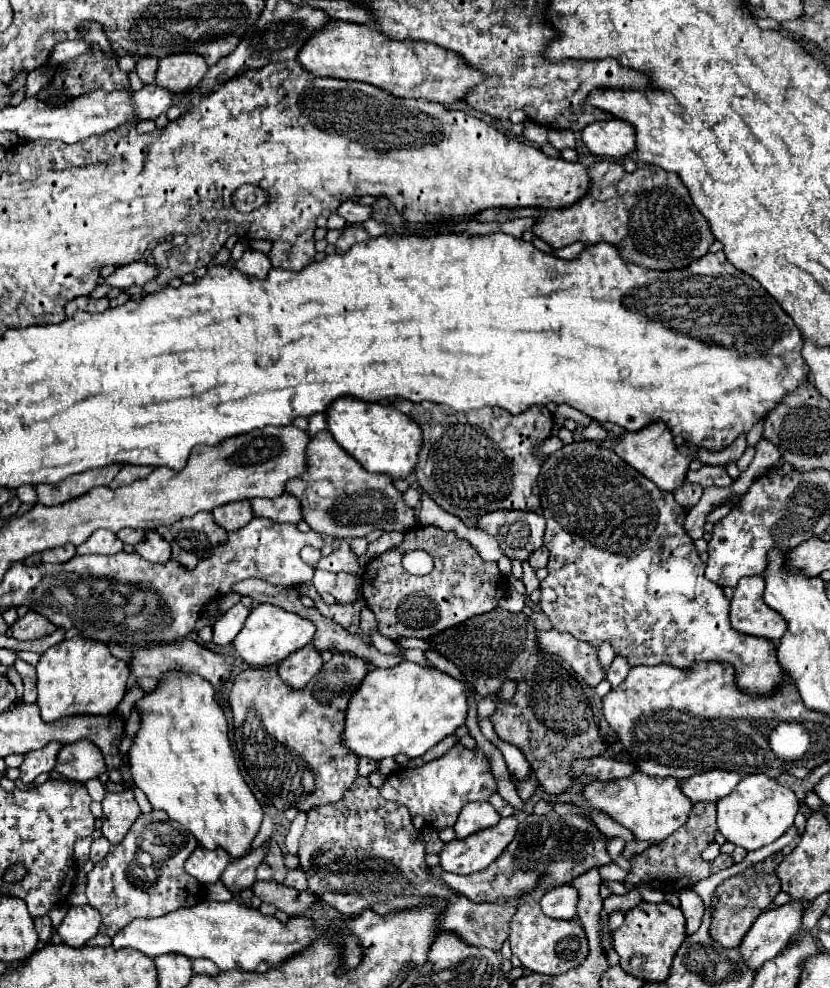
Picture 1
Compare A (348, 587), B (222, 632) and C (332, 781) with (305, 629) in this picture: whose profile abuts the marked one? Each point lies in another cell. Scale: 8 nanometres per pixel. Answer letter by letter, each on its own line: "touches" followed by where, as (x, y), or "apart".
A: apart
B: touches (241, 627)
C: touches (261, 667)

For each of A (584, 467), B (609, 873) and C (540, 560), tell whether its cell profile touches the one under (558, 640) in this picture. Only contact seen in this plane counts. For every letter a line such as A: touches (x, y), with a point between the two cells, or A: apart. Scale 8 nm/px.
A: touches (575, 637)
B: apart
C: apart

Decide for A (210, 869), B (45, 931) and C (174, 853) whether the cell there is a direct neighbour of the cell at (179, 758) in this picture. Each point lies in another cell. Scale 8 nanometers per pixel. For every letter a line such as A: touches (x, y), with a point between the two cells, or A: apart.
A: touches (216, 848)
B: apart
C: touches (180, 823)

